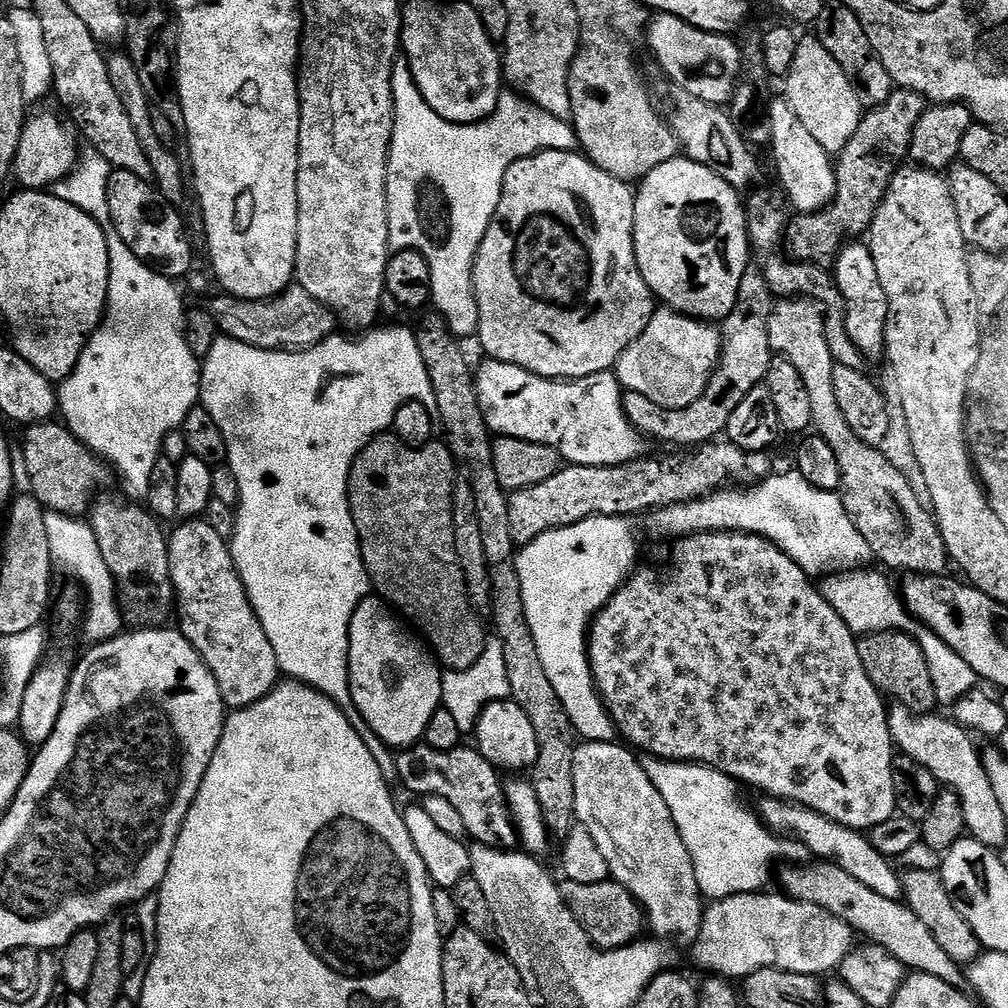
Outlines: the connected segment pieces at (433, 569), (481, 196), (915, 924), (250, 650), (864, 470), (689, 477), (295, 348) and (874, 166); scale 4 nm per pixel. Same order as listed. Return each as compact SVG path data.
M395 434L375 436L358 454L348 475L348 505L358 530L360 553L375 595L423 637L427 647L445 669L464 671L470 670L484 652L486 624L476 617L479 616L477 609L468 600L458 550L454 546L451 496L453 485L458 479L456 468L458 461L447 443L433 442L423 444L420 448L411 448Z
M397 62L392 66L392 97L396 105L394 106L394 118L392 119L392 145L388 148L388 181L386 182L389 249L401 252L407 248L413 248L424 255L426 262L430 266L432 295L434 297L434 305L436 304L435 311L444 317L448 328L458 338L465 338L464 336L475 337L480 331L480 319L478 318L478 298L476 297L476 287L472 281L472 271L474 270L474 262L476 261L476 252L479 250L482 238L486 234L486 230L498 210L498 202L502 198L502 190L504 189L506 170L510 166L514 166L514 162L518 162L527 156L533 156L536 152L577 151L576 130L568 120L563 120L546 110L542 110L538 105L533 104L531 100L512 90L501 91L500 100L488 119L482 120L478 124L451 124L446 118L434 114L434 110L426 102L426 98L422 98L422 94L412 77L412 71L408 69L407 63L404 62Z
M812 862L809 868L786 871L780 880L784 883L783 891L792 899L810 902L814 906L824 908L830 914L834 914L834 918L846 922L846 926L851 928L853 933L860 935L861 932L865 941L877 944L878 947L886 949L891 956L898 958L898 962L902 962L905 969L930 974L942 981L943 984L949 984L957 989L965 983L965 969L956 964L954 958L950 958L950 954L946 954L946 950L942 950L942 946L938 946L938 942L934 942L934 934L930 934L930 930L926 930L926 925L920 921L918 914L914 914L914 910L910 910L907 904L900 900L882 898L882 894L874 894L874 890L870 890L870 886L858 882L858 878L853 878L851 874L846 874L846 870L842 870L842 866L831 862Z
M188 518L180 523L168 536L174 612L177 617L180 615L178 630L198 650L210 674L214 674L225 709L239 710L271 694L282 676L278 658L274 646L270 646L270 638L266 638L266 630L262 630L262 622L258 622L258 614L254 614L254 606L250 606L244 583L232 561L229 541L223 540L204 518Z
M784 298L773 303L768 316L768 341L773 353L785 356L799 374L802 386L806 386L812 428L830 444L838 460L840 501L862 538L866 539L873 557L904 574L943 575L950 561L935 517L925 503L920 502L909 480L882 454L883 451L862 442L850 430L842 410L838 410L838 400L834 398L836 359L830 354L830 346L826 346L821 305L803 298Z
M709 442L703 446L697 447L694 454L680 454L684 456L660 456L657 460L648 460L649 458L641 458L638 460L631 460L629 464L619 464L618 466L578 466L577 464L571 466L561 467L559 472L555 472L550 478L546 478L546 482L538 482L538 486L526 486L522 490L511 493L508 497L508 505L510 506L510 534L514 534L514 542L518 546L523 546L534 542L534 538L538 538L542 534L546 534L551 528L565 528L571 524L582 522L591 516L623 516L625 518L635 517L635 512L648 512L659 510L666 506L674 506L675 504L685 504L691 500L697 500L700 496L709 495L717 490L723 489L724 484L728 479L732 480L752 480L748 482L759 482L769 475L768 452L743 452L738 446L727 442Z
M290 286L268 300L243 300L237 296L219 295L207 301L208 311L216 319L216 325L223 335L247 346L270 351L304 352L321 344L338 328L336 313L299 286Z
M901 88L893 90L882 106L865 111L858 130L854 130L854 138L850 138L850 142L846 142L844 149L835 157L834 198L821 212L796 214L788 221L786 252L791 259L821 266L831 265L839 256L840 249L849 243L850 237L863 237L871 229L876 210L901 167L900 159L908 156L912 131L925 107L926 101L920 93Z

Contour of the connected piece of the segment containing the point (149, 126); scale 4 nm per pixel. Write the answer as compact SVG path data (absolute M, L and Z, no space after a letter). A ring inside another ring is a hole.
M120 50L113 56L107 57L108 69L110 70L110 83L114 86L115 92L118 94L118 99L121 100L122 106L126 106L126 114L130 117L130 122L134 126L134 134L138 134L138 142L142 142L142 150L146 150L146 158L150 158L150 166L152 167L152 180L160 193L167 198L171 204L177 206L183 205L184 200L184 172L186 176L186 168L180 165L180 160L160 141L160 132L156 129L156 124L152 121L154 117L154 109L150 101L146 98L146 90L142 90L142 82L138 79L138 70L134 70L134 62L128 57L127 51Z

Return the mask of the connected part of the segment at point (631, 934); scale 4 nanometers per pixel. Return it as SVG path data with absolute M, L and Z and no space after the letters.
M609 878L597 884L564 880L560 884L560 893L582 930L586 930L597 948L624 948L627 944L641 939L640 931L645 931L646 928L644 909L630 892L615 880Z

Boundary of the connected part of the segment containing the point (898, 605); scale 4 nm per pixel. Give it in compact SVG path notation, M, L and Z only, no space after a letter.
M872 568L835 572L823 577L818 584L820 593L834 607L835 612L846 622L849 630L857 636L870 633L903 629L910 620L907 608L899 593L892 588L889 580Z

